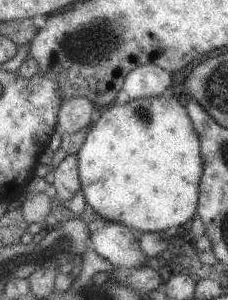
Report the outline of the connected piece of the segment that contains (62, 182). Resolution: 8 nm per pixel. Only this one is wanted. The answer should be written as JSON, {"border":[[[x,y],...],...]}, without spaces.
{"border":[[[66,154],[58,166],[53,168],[52,184],[55,189],[54,197],[62,206],[66,206],[74,197],[74,193],[80,189],[76,154]]]}

